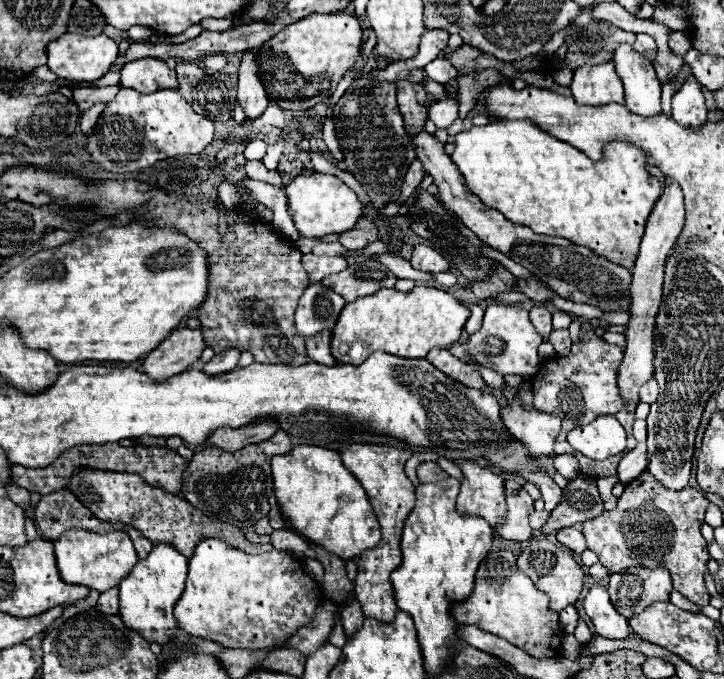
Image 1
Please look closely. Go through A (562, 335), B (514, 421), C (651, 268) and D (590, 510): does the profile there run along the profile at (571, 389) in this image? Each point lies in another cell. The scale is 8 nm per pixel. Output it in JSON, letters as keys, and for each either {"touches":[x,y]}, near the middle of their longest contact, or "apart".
{"A":{"touches":[568,353]},"B":{"touches":[556,416]},"C":{"touches":[617,382]},"D":{"touches":[587,476]}}

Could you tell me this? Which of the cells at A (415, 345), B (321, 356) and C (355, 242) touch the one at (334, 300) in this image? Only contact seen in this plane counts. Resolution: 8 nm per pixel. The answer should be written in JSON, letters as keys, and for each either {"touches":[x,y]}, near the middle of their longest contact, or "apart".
{"A":{"touches":[338,316]},"B":{"touches":[318,332]},"C":"apart"}

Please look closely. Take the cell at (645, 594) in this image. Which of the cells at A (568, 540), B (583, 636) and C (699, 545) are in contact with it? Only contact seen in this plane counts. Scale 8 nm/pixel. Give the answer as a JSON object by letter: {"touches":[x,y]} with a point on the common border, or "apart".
{"A":"apart","B":"apart","C":{"touches":[650,568]}}

